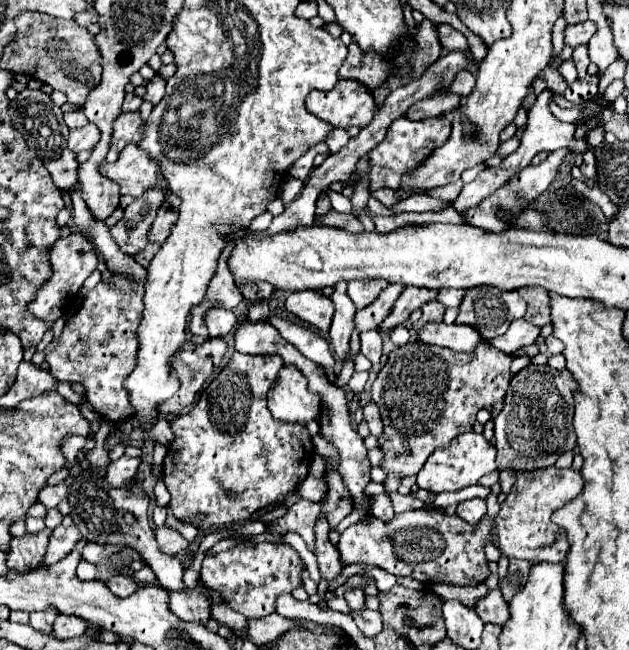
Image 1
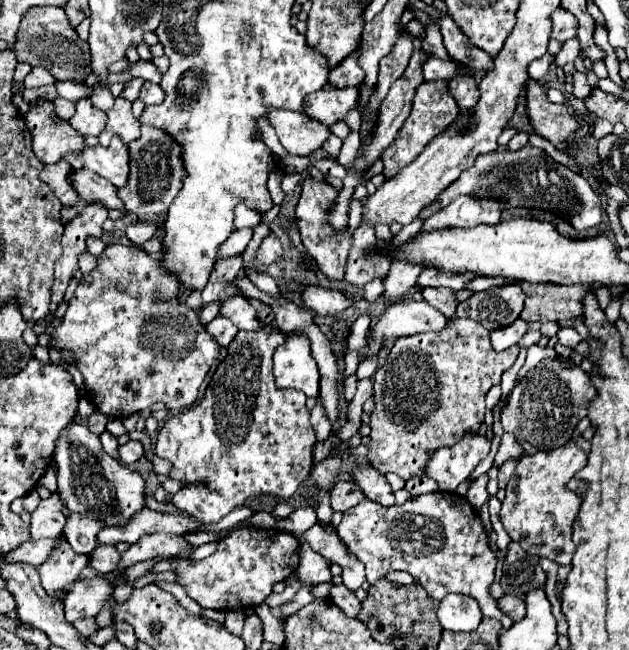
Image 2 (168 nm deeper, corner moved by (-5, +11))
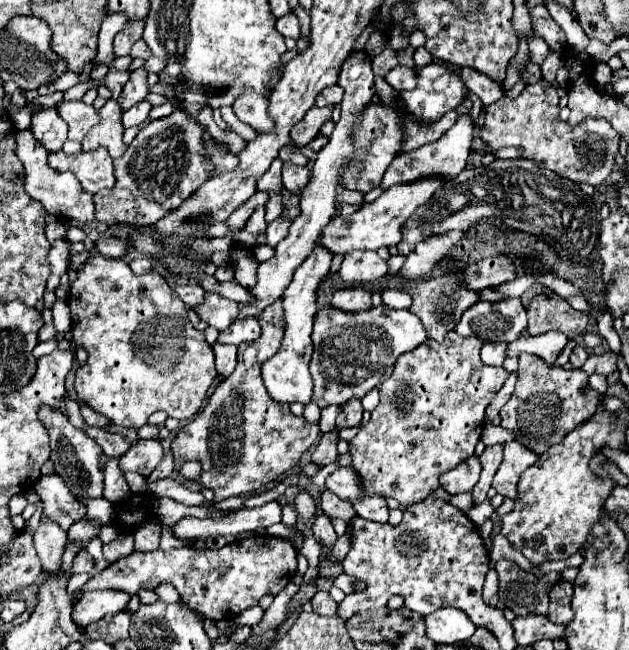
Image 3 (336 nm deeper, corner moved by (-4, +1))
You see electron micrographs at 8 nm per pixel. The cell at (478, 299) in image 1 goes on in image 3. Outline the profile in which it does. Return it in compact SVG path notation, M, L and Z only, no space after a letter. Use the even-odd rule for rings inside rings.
M519 298L503 302L477 302L463 314L455 332L461 336L477 336L483 342L513 342L527 328L527 312Z

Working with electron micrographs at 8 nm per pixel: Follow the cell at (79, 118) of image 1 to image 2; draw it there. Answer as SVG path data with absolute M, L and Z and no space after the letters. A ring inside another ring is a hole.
M56 98L54 104L56 104L56 114L58 114L60 118L70 120L70 116L74 116L74 112L76 112L74 102L68 102L68 100L60 100L60 98Z

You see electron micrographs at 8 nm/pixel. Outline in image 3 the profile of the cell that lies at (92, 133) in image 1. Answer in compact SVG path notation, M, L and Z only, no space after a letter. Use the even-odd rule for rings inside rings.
M61 100L55 106L55 110L69 124L69 132L67 132L69 140L81 142L83 136L99 122L97 110L81 100Z

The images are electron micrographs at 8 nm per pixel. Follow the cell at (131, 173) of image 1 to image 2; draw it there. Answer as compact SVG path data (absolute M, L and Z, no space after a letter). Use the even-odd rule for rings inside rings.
M114 136L108 148L104 146L84 148L80 156L66 156L66 160L74 168L88 168L100 174L102 178L110 180L118 188L128 184L130 150L128 150L128 144L124 144L120 136Z

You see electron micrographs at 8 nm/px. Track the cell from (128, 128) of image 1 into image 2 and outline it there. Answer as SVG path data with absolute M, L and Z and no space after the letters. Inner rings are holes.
M116 98L112 112L108 112L108 126L98 136L102 146L108 146L112 136L120 136L124 142L140 138L140 122L132 114L132 102L126 98Z

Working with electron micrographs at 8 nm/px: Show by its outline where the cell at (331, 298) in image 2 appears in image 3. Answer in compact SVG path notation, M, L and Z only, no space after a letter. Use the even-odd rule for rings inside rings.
M343 288L333 294L331 306L339 310L369 310L371 292L365 288Z

